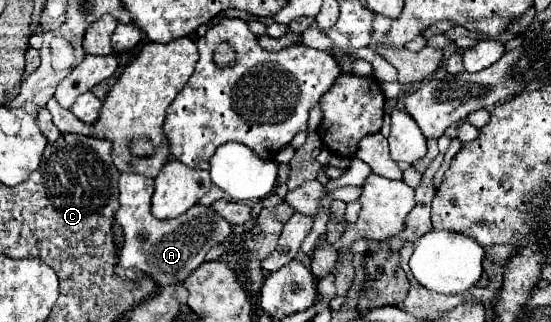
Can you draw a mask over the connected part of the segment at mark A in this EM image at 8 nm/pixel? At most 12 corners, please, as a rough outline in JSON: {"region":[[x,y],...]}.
{"region":[[122,173],[122,267],[182,283],[232,227],[194,205],[150,209],[154,179]]}

